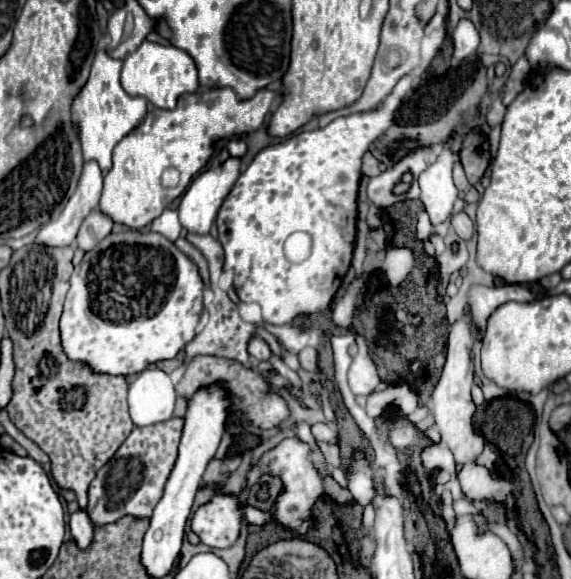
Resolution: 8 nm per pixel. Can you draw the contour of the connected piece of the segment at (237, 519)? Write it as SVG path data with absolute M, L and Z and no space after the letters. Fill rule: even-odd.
M215 496L209 504L195 512L191 530L211 548L229 548L239 538L241 518L253 524L267 524L271 520L271 512L263 512L257 506L243 508L241 500L245 498L247 496Z

